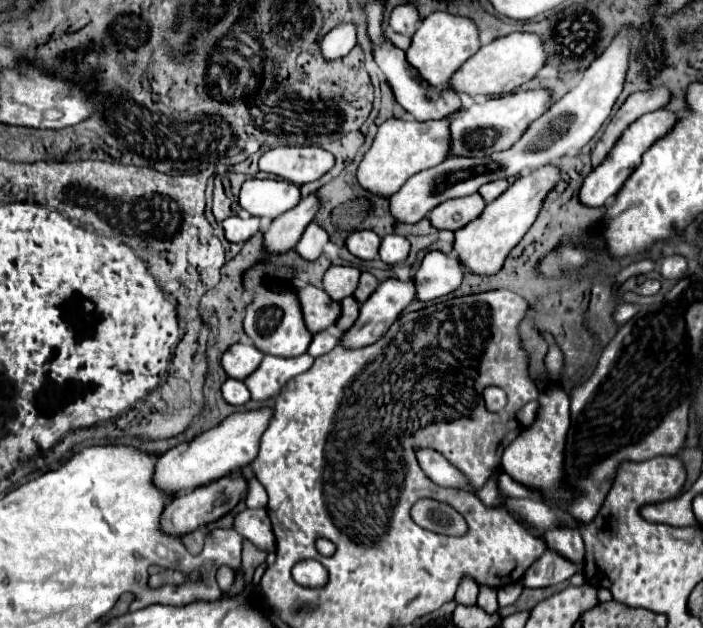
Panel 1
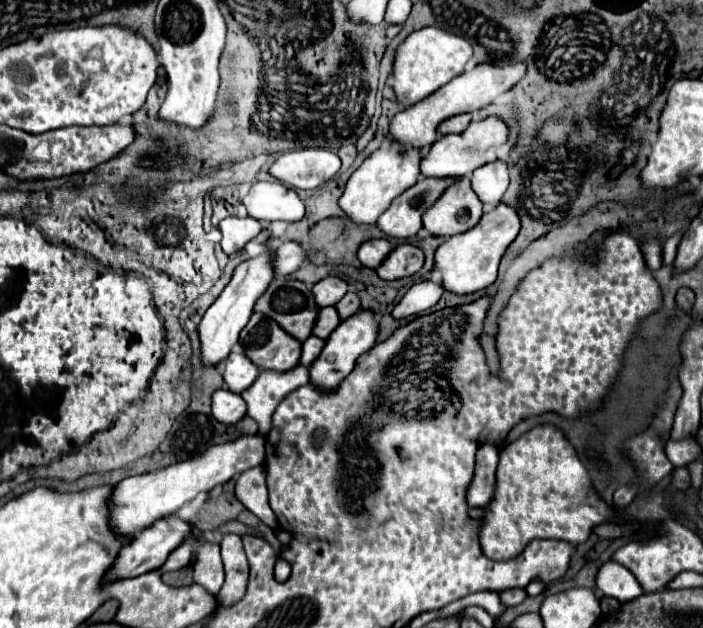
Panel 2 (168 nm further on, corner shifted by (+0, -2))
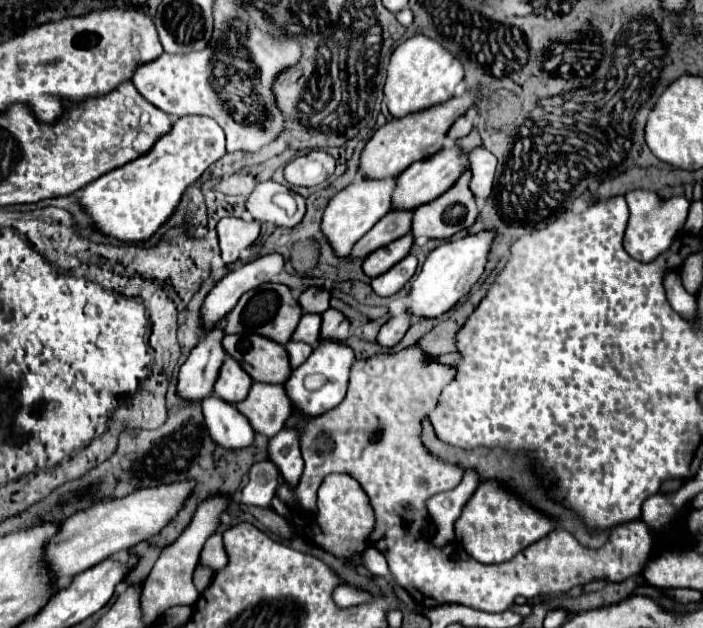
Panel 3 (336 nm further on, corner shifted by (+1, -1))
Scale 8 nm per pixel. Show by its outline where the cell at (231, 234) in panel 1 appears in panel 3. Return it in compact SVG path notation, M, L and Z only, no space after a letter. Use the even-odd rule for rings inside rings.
M222 218L216 226L220 238L222 260L232 264L240 258L242 250L246 250L260 234L260 222L242 220L242 218Z

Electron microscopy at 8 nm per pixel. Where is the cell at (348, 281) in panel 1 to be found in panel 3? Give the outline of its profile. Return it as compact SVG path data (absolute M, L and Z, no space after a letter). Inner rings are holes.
M310 286L300 296L300 306L304 312L316 312L322 314L330 308L330 292L318 286Z

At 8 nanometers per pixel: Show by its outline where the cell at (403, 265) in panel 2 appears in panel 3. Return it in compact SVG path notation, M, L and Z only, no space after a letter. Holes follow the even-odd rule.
M408 254L404 260L400 260L396 266L392 266L388 272L372 278L370 286L378 296L392 296L398 290L406 286L406 282L414 276L418 266L418 258L414 254Z

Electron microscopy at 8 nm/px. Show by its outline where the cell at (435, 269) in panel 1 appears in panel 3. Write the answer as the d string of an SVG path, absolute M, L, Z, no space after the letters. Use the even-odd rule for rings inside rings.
M402 312L398 316L392 316L382 328L380 328L380 334L378 334L378 342L386 348L398 344L404 336L404 332L410 328L410 322L412 322L412 314L410 312Z

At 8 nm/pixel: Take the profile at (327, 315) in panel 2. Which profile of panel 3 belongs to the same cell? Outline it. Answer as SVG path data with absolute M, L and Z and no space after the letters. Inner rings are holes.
M304 314L304 318L300 320L292 340L300 340L310 344L312 348L316 348L316 342L320 340L320 326L322 326L322 316L320 314Z

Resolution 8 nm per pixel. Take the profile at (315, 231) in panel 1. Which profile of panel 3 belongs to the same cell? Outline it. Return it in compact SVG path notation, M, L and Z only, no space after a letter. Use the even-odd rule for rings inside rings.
M278 252L260 256L244 266L234 266L204 300L204 328L216 326L236 306L240 296L284 270L284 256Z

